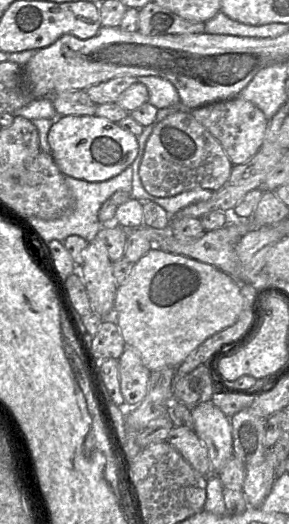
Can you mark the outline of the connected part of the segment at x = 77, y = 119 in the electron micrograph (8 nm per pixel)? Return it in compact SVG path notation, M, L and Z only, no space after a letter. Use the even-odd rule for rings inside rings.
M56 116L48 133L51 156L64 176L87 182L109 180L135 160L137 137L118 124L98 116Z

